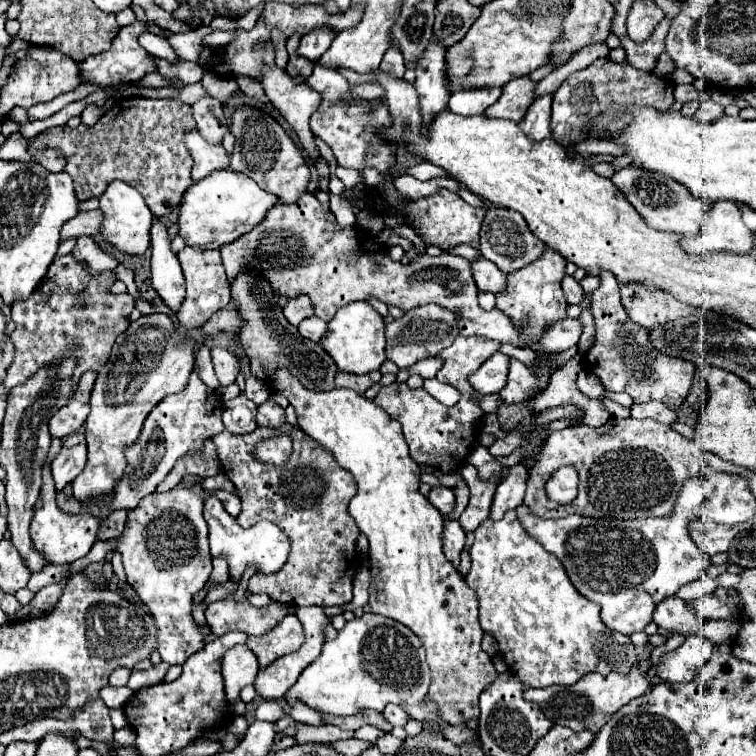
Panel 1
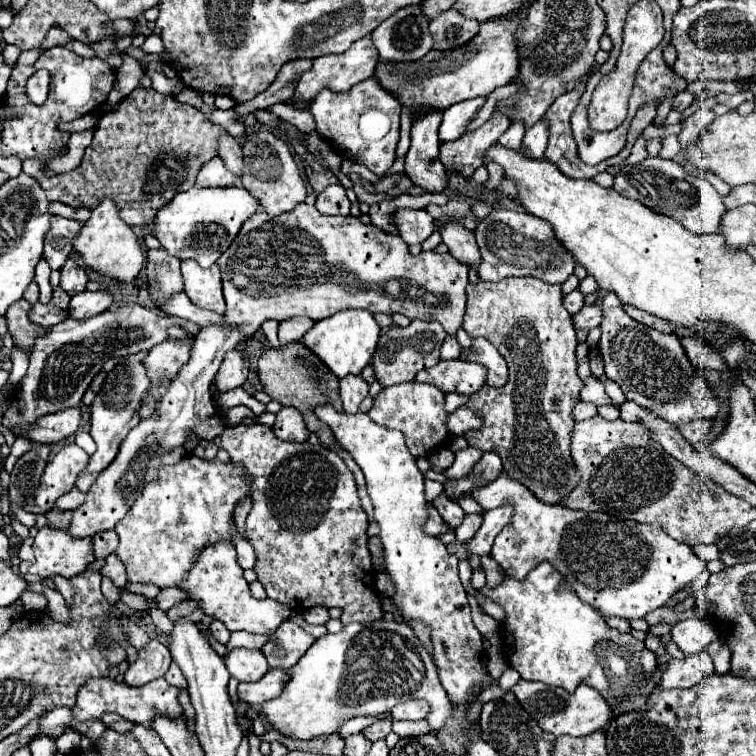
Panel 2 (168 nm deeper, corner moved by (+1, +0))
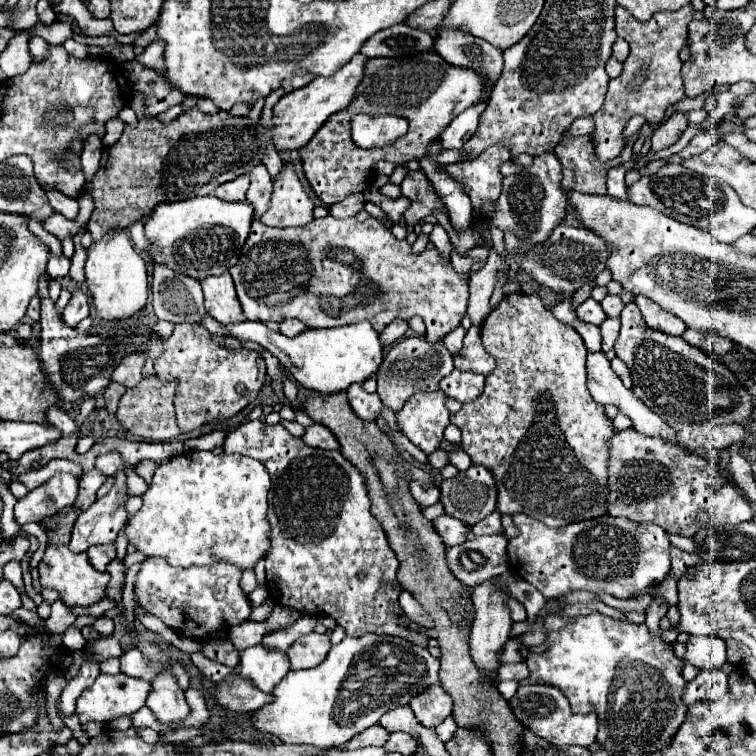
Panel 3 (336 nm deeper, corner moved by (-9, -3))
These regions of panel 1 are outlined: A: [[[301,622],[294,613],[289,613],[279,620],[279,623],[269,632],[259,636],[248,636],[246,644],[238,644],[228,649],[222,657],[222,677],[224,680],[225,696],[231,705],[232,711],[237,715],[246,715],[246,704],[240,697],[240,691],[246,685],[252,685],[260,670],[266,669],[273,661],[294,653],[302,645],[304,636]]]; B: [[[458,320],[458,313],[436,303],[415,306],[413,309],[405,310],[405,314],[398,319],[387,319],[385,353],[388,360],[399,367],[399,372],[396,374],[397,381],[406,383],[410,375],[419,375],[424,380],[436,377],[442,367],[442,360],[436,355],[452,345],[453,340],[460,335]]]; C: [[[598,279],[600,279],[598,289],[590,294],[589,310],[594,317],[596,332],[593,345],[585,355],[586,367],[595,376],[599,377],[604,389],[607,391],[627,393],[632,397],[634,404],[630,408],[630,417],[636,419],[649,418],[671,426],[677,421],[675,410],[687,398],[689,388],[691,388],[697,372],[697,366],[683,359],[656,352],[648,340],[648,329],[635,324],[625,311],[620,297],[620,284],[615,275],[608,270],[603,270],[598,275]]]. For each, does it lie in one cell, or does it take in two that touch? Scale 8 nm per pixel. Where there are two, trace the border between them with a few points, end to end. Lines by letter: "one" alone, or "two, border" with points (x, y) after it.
A: two, border (246, 644), (256, 658), (260, 669)
B: two, border (435, 356), (430, 356), (413, 363), (406, 370), (409, 375)
C: two, border (634, 404), (659, 401), (674, 410)

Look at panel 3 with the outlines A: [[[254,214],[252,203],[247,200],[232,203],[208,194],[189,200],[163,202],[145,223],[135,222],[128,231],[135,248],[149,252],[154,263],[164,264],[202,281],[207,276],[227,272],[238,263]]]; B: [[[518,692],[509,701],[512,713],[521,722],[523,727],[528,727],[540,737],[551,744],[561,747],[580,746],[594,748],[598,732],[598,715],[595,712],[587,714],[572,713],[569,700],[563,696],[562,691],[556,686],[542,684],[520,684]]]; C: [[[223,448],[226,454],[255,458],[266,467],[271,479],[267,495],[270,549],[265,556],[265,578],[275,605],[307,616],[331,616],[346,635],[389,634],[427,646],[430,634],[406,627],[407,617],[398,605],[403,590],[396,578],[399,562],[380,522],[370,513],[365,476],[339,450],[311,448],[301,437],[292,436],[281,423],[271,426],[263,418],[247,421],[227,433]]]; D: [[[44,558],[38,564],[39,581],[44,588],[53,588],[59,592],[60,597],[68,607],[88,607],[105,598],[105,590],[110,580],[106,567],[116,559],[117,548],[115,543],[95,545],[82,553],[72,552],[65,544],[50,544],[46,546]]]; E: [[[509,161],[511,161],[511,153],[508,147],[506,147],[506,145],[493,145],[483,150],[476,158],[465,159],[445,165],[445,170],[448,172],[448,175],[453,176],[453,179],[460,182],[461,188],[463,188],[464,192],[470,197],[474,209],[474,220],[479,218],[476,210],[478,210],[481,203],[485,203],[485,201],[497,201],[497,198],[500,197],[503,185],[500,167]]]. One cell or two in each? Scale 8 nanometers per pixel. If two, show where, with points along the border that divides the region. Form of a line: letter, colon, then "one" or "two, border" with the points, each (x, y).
A: two, border (144, 223), (144, 234), (150, 242), (149, 251)
B: one
C: one
D: two, border (86, 552), (89, 563), (97, 570), (105, 571)
E: one

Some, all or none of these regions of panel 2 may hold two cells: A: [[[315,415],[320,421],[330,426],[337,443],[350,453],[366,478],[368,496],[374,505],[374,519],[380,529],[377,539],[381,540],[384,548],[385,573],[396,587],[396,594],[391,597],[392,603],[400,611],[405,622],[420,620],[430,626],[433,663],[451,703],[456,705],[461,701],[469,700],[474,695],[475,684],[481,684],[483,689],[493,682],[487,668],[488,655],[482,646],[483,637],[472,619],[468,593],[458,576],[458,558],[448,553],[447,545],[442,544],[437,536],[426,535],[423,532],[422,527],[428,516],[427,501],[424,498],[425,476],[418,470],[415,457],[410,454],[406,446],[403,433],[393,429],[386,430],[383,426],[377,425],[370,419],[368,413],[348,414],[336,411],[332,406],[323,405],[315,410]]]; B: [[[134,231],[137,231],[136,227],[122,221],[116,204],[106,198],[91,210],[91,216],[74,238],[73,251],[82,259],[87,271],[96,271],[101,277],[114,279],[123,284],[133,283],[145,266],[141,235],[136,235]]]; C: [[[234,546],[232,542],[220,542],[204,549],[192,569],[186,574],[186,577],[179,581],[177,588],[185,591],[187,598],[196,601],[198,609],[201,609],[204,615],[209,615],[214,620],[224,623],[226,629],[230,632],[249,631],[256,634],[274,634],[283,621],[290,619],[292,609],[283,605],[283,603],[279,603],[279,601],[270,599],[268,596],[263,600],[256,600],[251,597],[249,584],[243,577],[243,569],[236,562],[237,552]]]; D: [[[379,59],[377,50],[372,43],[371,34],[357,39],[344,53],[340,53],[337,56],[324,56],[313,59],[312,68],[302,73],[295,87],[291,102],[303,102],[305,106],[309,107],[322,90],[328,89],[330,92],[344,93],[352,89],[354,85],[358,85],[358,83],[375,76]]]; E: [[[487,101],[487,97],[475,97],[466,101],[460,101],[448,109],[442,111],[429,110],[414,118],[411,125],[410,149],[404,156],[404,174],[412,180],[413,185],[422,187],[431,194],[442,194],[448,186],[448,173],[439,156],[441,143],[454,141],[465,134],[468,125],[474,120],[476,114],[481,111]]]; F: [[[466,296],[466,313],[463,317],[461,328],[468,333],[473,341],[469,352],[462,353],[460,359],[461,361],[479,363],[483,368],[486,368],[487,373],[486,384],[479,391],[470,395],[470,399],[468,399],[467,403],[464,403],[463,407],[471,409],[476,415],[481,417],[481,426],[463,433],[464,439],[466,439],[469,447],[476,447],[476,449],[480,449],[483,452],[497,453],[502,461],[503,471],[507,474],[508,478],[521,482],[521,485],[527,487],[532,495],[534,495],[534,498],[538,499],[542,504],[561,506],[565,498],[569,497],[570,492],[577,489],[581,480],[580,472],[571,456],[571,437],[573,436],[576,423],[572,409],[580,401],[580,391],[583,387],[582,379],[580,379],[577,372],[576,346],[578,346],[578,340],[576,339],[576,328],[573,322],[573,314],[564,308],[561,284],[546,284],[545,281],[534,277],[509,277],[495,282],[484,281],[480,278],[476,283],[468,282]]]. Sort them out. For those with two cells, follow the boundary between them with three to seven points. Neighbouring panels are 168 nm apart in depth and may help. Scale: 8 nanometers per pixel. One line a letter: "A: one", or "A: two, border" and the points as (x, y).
A: one
B: one
C: one
D: one
E: two, border (443, 112), (438, 128), (438, 139), (441, 142)
F: two, border (473, 339), (485, 338), (506, 363), (507, 380), (503, 385), (486, 384)

